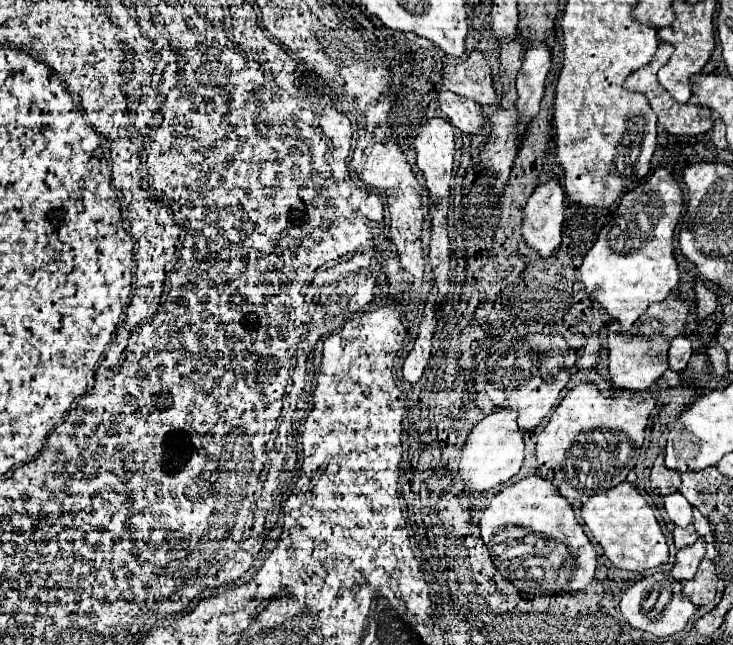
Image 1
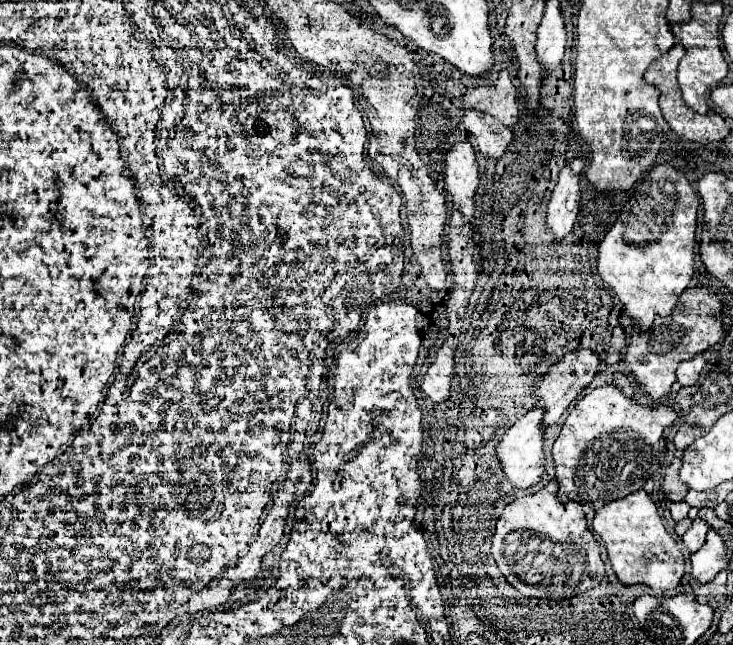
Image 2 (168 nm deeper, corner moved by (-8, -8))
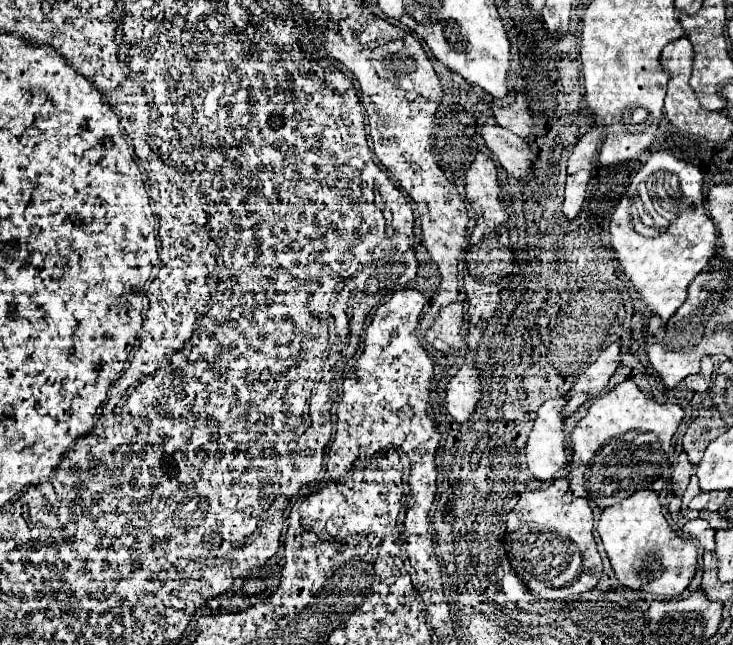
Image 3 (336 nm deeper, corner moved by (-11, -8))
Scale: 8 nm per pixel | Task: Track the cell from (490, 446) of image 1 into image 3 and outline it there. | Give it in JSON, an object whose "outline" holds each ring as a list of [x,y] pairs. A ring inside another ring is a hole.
{"outline":[[[564,396],[542,404],[538,410],[538,418],[534,420],[534,426],[526,440],[526,466],[528,466],[528,472],[540,482],[550,480],[566,464],[566,444],[564,444],[564,426],[562,426],[564,418],[560,414],[564,404],[566,404]]]}

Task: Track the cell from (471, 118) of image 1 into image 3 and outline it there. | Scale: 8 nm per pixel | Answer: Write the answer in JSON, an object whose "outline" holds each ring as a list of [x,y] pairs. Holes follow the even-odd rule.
{"outline":[[[484,124],[480,128],[480,134],[486,142],[486,148],[492,152],[494,160],[516,180],[528,180],[530,166],[534,162],[534,156],[526,144],[524,138],[496,126],[496,124]]]}

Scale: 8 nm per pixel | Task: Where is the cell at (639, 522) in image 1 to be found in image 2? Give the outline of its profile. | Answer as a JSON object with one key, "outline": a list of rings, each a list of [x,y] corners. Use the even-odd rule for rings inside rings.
{"outline":[[[645,490],[605,504],[593,518],[593,530],[603,540],[609,562],[623,584],[645,584],[657,592],[679,586],[685,572],[683,552],[665,530],[657,506]]]}

